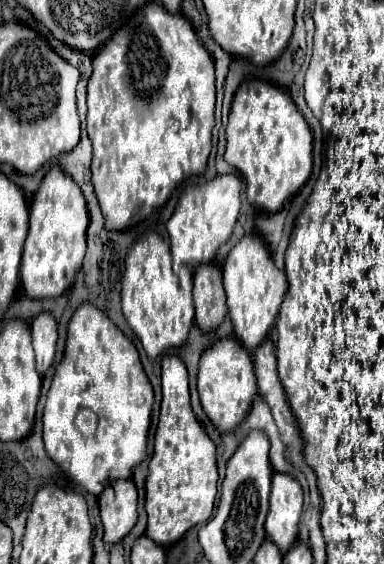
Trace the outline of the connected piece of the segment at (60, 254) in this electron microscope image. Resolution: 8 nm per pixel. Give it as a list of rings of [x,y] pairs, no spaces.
[[[52,168],[34,194],[30,208],[30,232],[20,264],[22,290],[28,298],[58,298],[68,288],[72,288],[72,282],[76,280],[86,254],[86,228],[88,210],[80,188],[76,186],[76,182],[72,182],[72,178],[60,172],[60,168]]]

